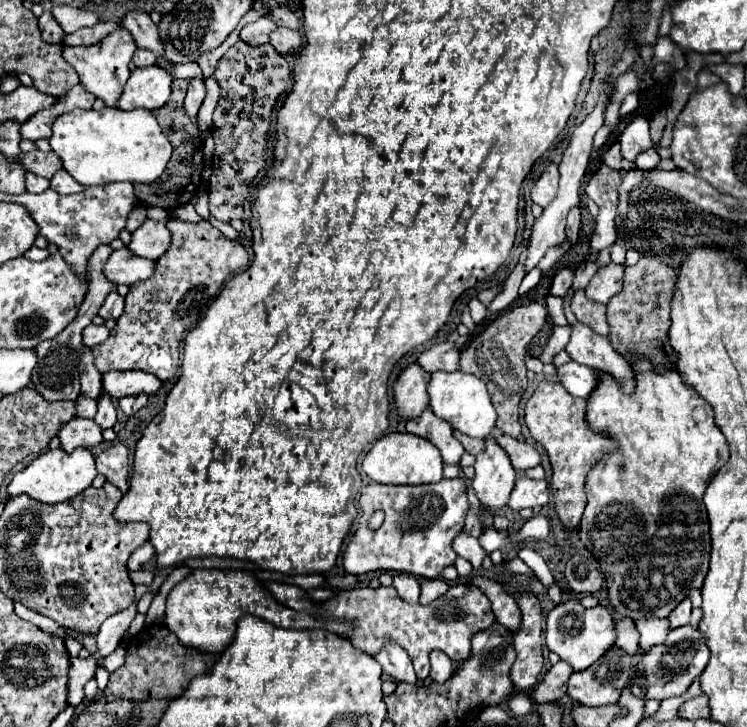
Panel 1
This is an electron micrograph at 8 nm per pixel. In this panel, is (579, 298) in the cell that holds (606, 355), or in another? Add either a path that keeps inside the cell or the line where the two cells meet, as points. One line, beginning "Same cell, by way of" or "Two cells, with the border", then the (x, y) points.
Two cells, with the border (578, 322), (581, 322), (582, 324), (589, 326), (596, 334), (607, 336)

